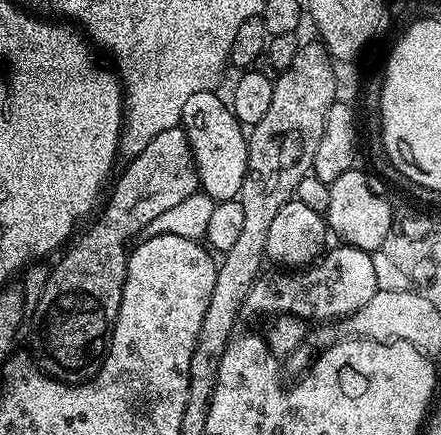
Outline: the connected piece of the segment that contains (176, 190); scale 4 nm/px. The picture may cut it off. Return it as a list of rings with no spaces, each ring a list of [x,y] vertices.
[[[181,126],[159,132],[159,136],[155,136],[155,140],[147,144],[147,148],[143,148],[143,152],[132,155],[128,162],[129,167],[122,172],[121,179],[119,174],[112,183],[113,195],[110,196],[109,203],[107,203],[108,198],[104,203],[106,206],[105,211],[103,211],[104,206],[100,211],[101,219],[56,259],[57,267],[55,264],[50,269],[47,286],[31,317],[33,327],[29,330],[29,346],[33,349],[32,361],[44,374],[49,374],[61,382],[76,384],[92,378],[105,359],[105,351],[109,348],[109,337],[113,334],[113,325],[119,316],[119,304],[123,300],[123,284],[129,263],[127,247],[138,235],[148,231],[155,216],[163,216],[167,208],[175,208],[175,204],[187,200],[199,190],[197,166],[193,162],[193,153]]]

